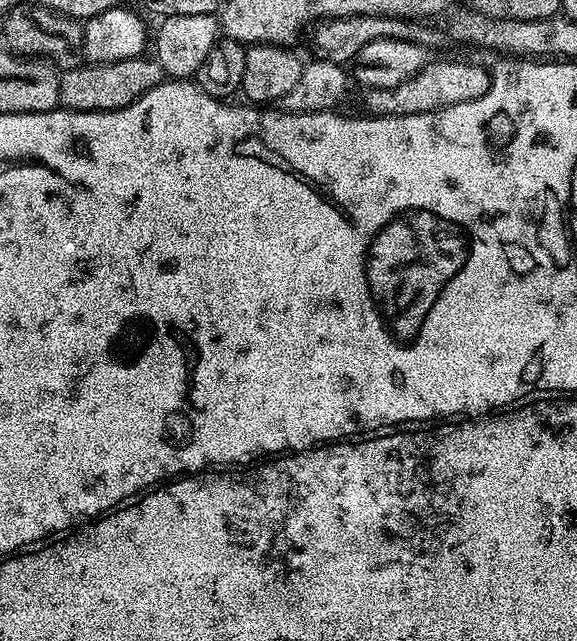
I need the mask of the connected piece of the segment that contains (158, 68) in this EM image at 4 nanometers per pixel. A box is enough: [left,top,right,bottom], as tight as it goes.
[60,55,166,112]

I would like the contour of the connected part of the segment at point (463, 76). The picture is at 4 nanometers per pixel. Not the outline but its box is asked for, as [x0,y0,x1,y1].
[367,58,492,116]

